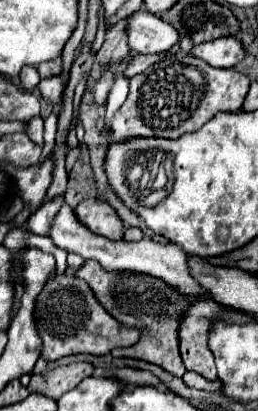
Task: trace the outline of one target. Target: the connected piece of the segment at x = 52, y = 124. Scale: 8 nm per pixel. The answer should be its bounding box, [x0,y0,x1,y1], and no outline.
[38,113,58,165]

